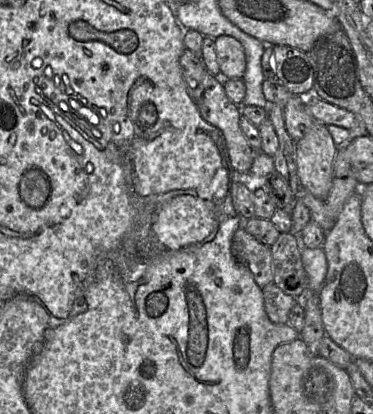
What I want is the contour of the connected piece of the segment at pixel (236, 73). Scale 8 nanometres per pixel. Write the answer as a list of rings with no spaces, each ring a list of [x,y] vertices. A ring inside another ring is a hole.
[[[221,35],[214,39],[217,62],[220,74],[216,78],[225,77],[222,80],[242,79],[246,70],[246,57],[242,44],[232,36]]]

